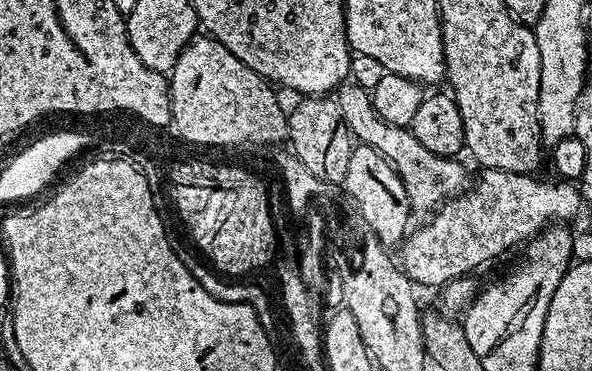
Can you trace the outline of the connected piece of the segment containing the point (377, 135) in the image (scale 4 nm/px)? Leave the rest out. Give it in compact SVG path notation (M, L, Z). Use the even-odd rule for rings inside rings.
M343 85L338 88L337 98L341 105L341 117L345 117L345 125L350 129L352 136L362 146L377 149L393 169L397 169L397 177L401 177L401 183L405 185L405 193L409 197L409 205L412 212L430 216L439 210L442 203L460 195L468 186L469 175L458 162L458 158L450 155L438 155L429 153L417 137L413 137L410 129L405 127L394 127L379 117L377 109L373 109L371 93L363 87L354 85Z

